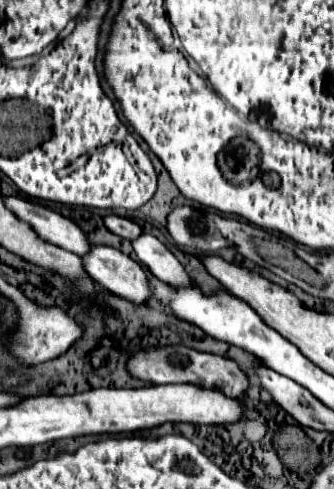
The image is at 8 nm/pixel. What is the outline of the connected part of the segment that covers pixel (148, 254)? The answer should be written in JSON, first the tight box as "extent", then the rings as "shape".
{"extent":[132,233,190,285],"shape":[[[142,233],[140,237],[132,239],[132,249],[142,265],[150,269],[154,277],[168,285],[190,285],[190,277],[186,275],[182,263],[154,237],[148,233]]]}

